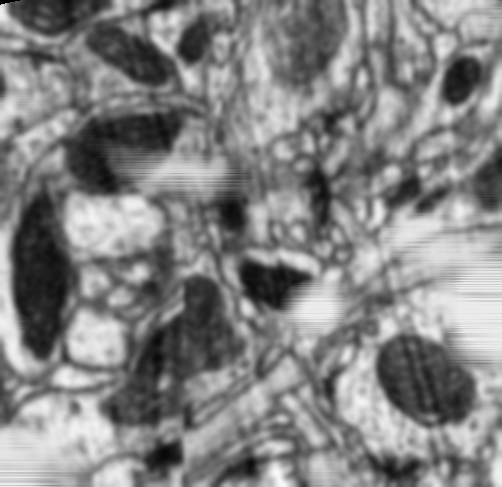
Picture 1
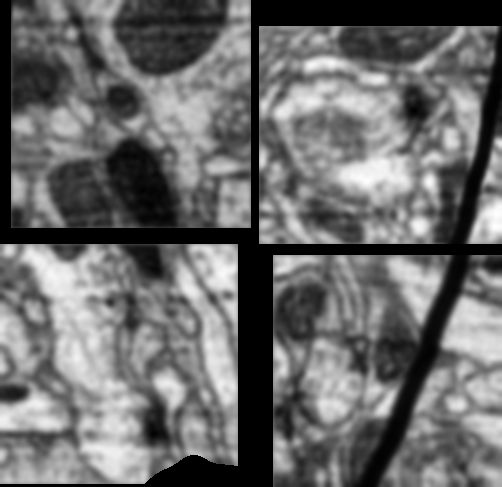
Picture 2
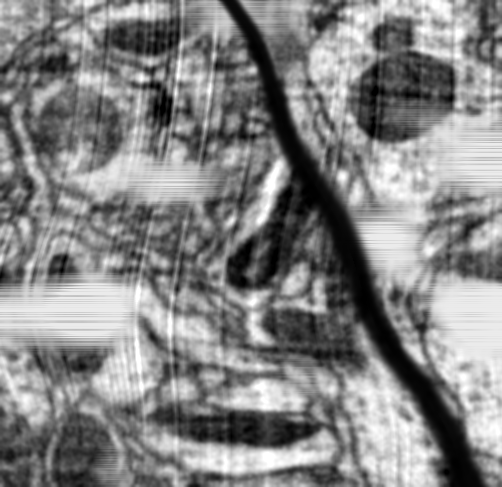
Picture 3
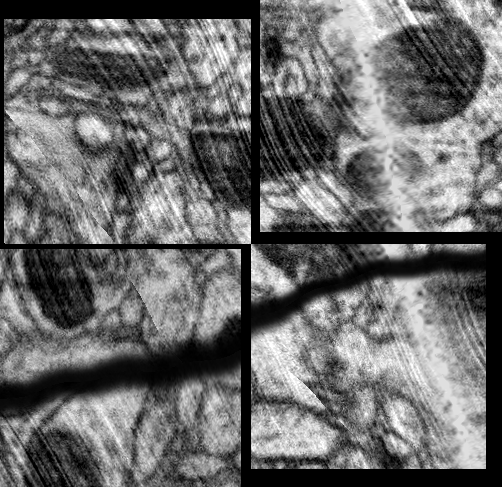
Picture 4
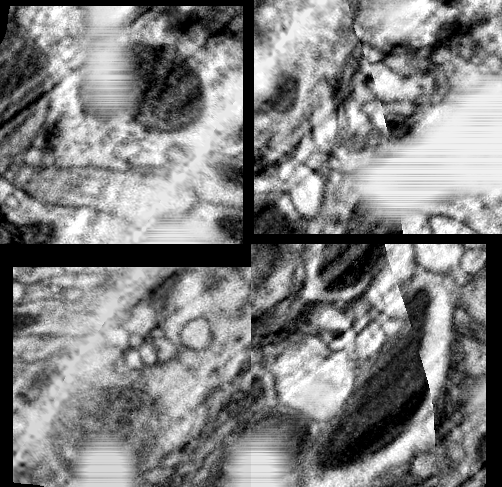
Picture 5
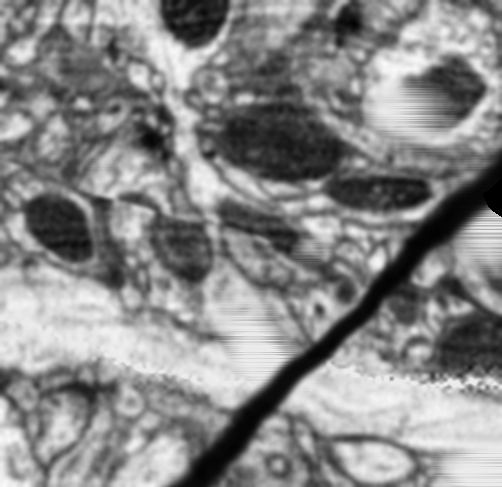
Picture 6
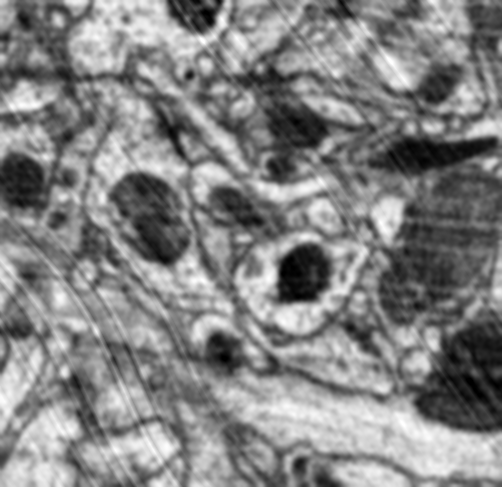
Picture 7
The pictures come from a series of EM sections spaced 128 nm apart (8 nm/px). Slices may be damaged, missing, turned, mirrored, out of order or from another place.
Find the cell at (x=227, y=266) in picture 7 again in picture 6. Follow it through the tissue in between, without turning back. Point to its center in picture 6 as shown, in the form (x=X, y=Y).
(x=244, y=252)

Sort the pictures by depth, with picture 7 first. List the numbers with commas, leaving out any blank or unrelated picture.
7, 6, 4, 2, 3, 1, 5

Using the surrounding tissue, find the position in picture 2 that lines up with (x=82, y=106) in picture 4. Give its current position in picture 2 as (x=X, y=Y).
(x=371, y=82)

